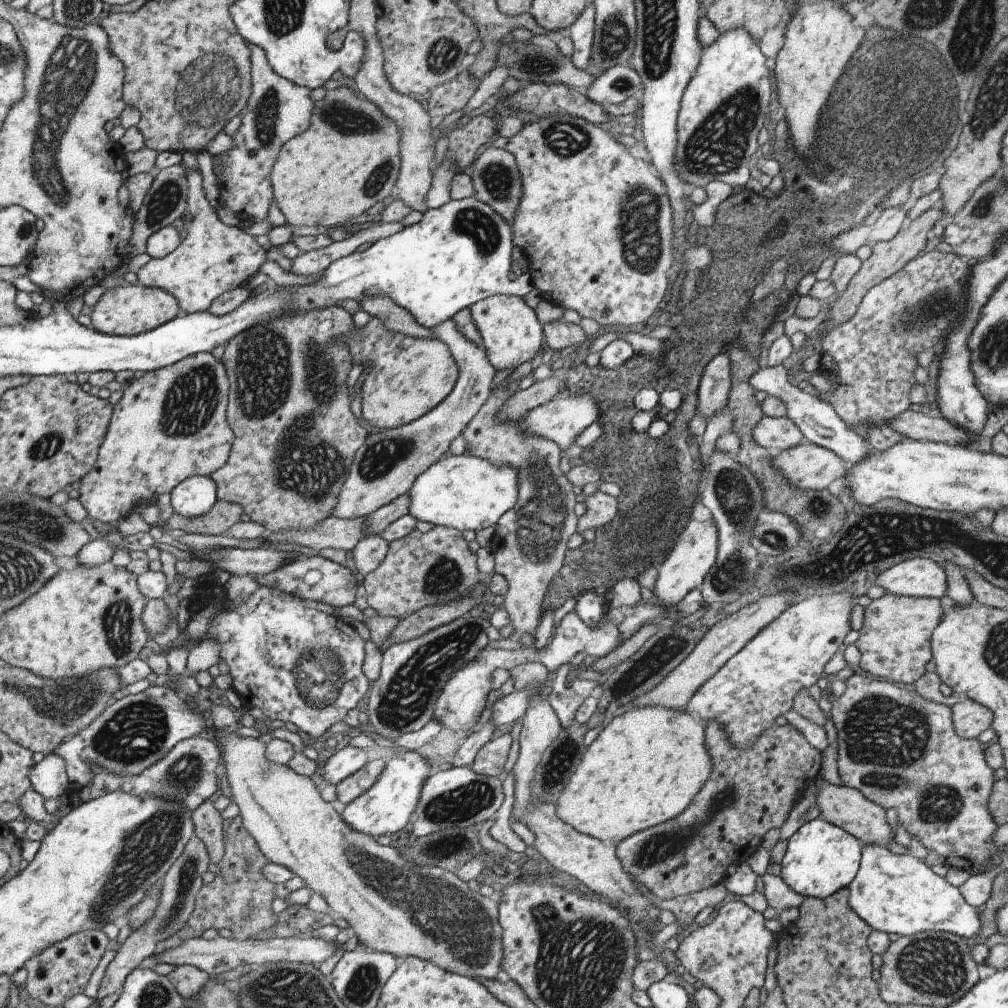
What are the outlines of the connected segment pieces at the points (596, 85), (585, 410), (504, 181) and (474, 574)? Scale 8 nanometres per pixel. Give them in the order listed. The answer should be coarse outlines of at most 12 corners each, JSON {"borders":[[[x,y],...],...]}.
{"borders":[[[628,65],[606,69],[583,91],[601,107],[643,92]],[[591,395],[558,396],[533,408],[521,428],[574,445],[600,408]],[[491,146],[470,176],[475,197],[511,224],[523,196],[514,155]],[[462,532],[390,542],[364,577],[380,616],[403,619],[480,592]]]}

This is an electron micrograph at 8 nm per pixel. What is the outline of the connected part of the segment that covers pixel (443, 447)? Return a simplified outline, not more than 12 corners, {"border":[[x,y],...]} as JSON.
{"border":[[432,328],[459,377],[415,421],[370,434],[331,516],[366,517],[412,488],[484,406],[483,347]]}

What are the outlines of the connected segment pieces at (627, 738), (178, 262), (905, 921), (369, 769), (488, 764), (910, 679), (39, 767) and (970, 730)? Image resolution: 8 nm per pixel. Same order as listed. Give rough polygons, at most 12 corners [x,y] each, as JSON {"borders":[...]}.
{"borders":[[[660,705],[586,747],[556,814],[616,845],[686,810],[705,728]],[[200,169],[185,170],[190,232],[138,284],[172,293],[181,314],[243,286],[268,250],[222,223]],[[863,845],[850,908],[873,929],[972,938],[980,917],[922,859]],[[367,762],[336,785],[341,808],[369,791],[387,762]],[[497,734],[478,751],[471,769],[500,777],[512,735]],[[890,593],[865,606],[860,668],[914,684],[943,600]],[[54,751],[30,767],[31,788],[45,800],[70,788],[65,760]],[[972,699],[953,704],[954,730],[977,739],[993,723],[991,710]]]}

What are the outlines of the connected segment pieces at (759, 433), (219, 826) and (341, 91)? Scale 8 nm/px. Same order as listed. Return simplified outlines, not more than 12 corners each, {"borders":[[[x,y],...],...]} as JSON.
{"borders":[[[762,417],[753,442],[771,453],[804,444],[788,417]],[[208,800],[192,811],[194,836],[218,865],[225,853],[226,822]],[[356,90],[314,103],[273,197],[293,227],[360,221],[394,196],[393,121]]]}

